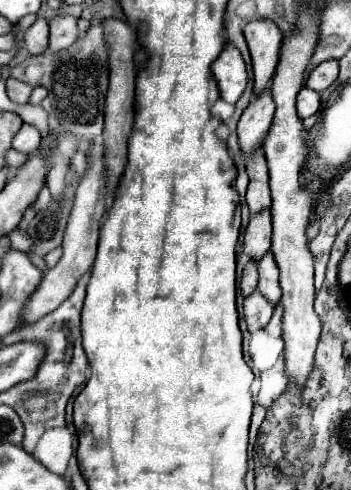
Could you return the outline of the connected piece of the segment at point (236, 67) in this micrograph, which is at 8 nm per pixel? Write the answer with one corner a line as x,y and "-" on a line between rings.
228,41
224,45
224,51
212,63
212,75
218,83
220,97
228,103
236,103
248,83
248,73
246,73
244,59
234,43

